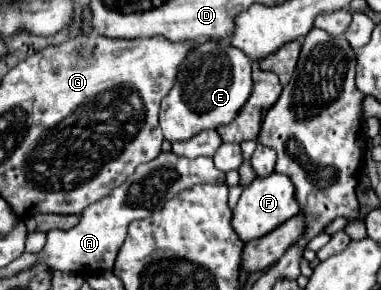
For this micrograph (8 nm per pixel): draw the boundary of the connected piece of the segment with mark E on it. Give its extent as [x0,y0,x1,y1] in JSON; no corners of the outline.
[159,40,251,142]

